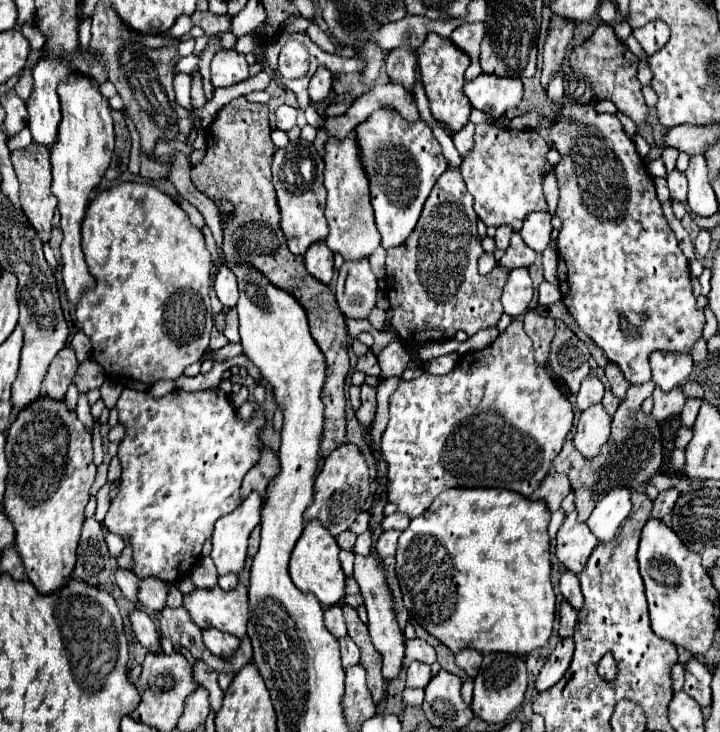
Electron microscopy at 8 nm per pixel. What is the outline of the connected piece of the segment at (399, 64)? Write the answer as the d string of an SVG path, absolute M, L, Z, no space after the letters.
M400 45L386 55L386 75L390 83L400 83L408 93L414 93L418 77L418 57L410 45Z

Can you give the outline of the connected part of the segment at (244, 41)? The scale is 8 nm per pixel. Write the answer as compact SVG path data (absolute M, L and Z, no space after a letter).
M252 35L238 37L238 43L236 43L234 49L240 51L240 53L254 53L254 49L256 49L256 39L254 39Z

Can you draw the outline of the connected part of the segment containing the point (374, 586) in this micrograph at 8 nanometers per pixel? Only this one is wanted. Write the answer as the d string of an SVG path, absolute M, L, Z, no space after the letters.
M356 555L354 561L354 579L360 585L360 593L364 597L364 605L368 611L368 629L370 629L370 637L372 643L376 647L376 651L382 655L384 665L382 665L382 675L386 681L392 681L398 677L400 669L402 669L402 661L404 661L404 637L402 631L398 627L396 621L396 611L394 611L394 599L392 599L392 591L388 587L386 581L386 569L384 565L372 557L372 555Z

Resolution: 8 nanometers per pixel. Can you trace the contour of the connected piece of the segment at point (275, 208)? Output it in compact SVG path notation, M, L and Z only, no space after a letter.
M236 97L224 105L206 135L204 159L192 167L194 187L214 201L228 201L234 205L232 215L224 227L224 259L232 269L236 265L250 265L258 269L274 287L290 293L304 307L310 323L310 333L322 349L328 363L328 377L324 383L322 401L326 405L326 427L320 447L320 457L328 457L336 445L346 441L346 399L344 381L348 375L348 333L346 319L340 313L334 293L320 281L316 281L304 265L298 265L298 257L290 253L286 237L280 229L280 205L272 185L272 161L276 147L270 139L270 111L266 105L250 103L246 97Z

